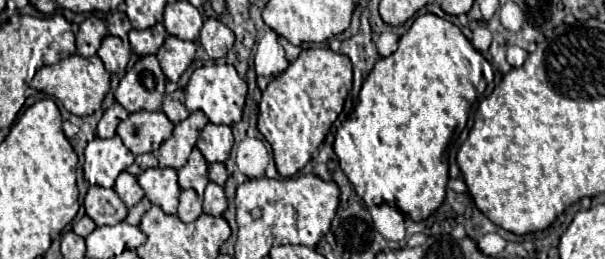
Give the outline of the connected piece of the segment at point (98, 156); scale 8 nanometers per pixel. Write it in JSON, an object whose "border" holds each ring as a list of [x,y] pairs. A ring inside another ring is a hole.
{"border":[[[112,137],[108,141],[104,139],[92,139],[88,145],[86,145],[86,151],[84,151],[84,177],[90,185],[100,185],[100,187],[106,187],[106,189],[112,189],[114,187],[114,181],[116,177],[126,171],[132,163],[134,163],[134,155],[124,147],[124,143],[120,141],[120,137]]]}

